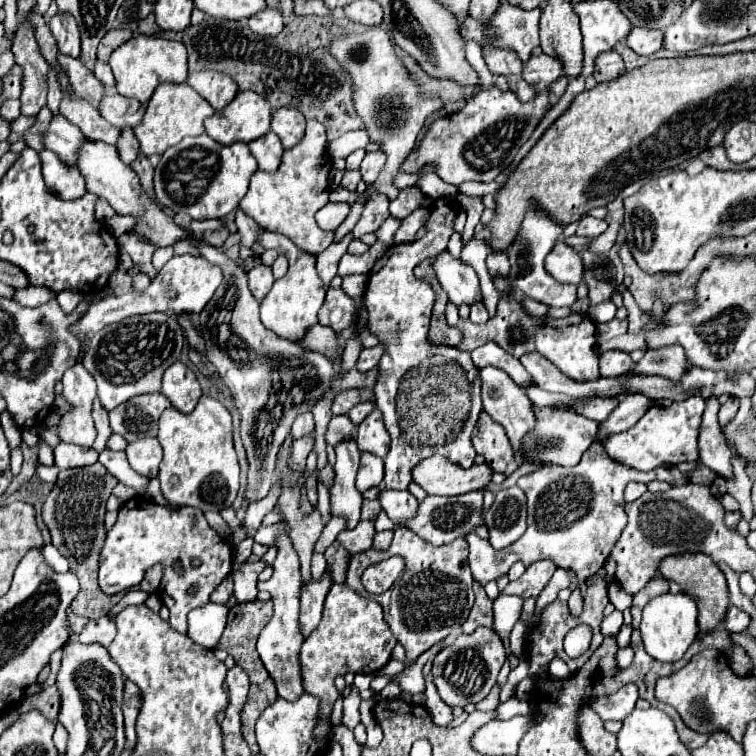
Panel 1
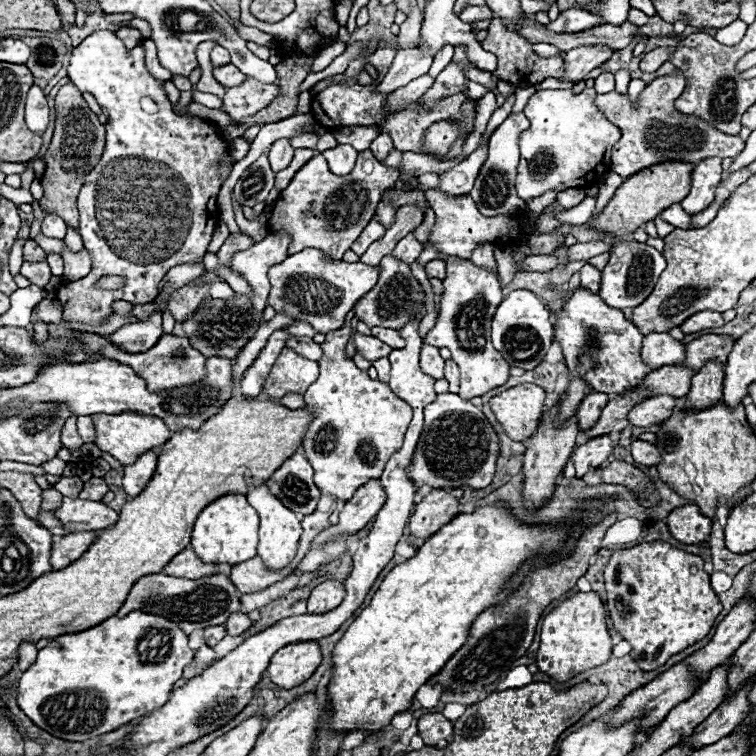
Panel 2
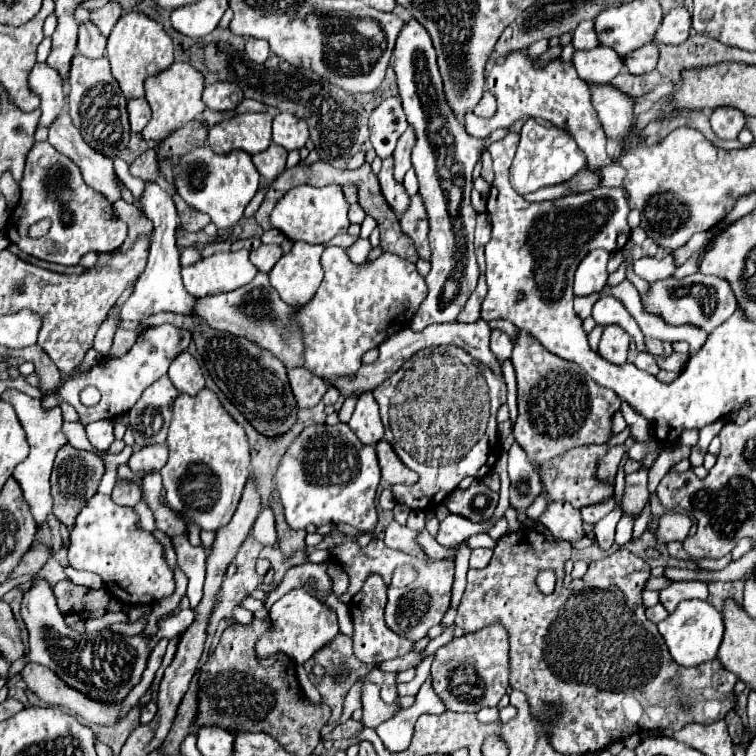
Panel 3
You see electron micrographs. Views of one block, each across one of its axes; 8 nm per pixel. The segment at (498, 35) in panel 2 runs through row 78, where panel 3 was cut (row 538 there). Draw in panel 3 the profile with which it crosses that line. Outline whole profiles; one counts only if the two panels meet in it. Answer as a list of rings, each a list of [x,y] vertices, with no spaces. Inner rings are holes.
[[[522,528],[518,532],[512,532],[512,534],[506,534],[498,540],[496,548],[494,548],[494,556],[490,560],[490,564],[482,570],[474,570],[470,568],[468,570],[468,586],[466,586],[466,594],[462,596],[462,602],[458,606],[458,614],[456,614],[456,626],[464,628],[466,632],[476,632],[492,622],[500,622],[506,632],[510,634],[510,686],[514,690],[522,690],[528,698],[528,704],[530,704],[530,714],[544,724],[544,730],[550,738],[550,744],[554,750],[558,750],[560,754],[594,754],[594,752],[600,752],[604,748],[608,748],[610,744],[614,742],[620,742],[624,736],[622,734],[634,734],[634,732],[644,732],[644,730],[666,730],[666,728],[672,728],[672,730],[682,730],[686,724],[690,722],[700,722],[700,724],[710,724],[714,720],[722,720],[734,706],[736,706],[736,692],[734,692],[734,684],[736,684],[736,674],[732,672],[726,672],[724,666],[714,660],[714,662],[706,662],[702,666],[696,666],[696,668],[684,668],[684,666],[678,666],[672,658],[670,658],[670,652],[664,644],[664,640],[660,638],[660,632],[656,630],[656,624],[650,622],[644,614],[644,604],[642,604],[642,590],[644,590],[644,584],[646,580],[650,578],[650,566],[646,560],[642,560],[640,556],[628,552],[628,550],[618,550],[598,562],[592,562],[588,566],[588,572],[580,578],[580,580],[572,580],[570,586],[566,588],[562,584],[564,580],[564,564],[566,560],[570,558],[570,544],[564,542],[564,540],[558,540],[556,544],[550,544],[546,542],[546,538],[536,532],[536,530],[530,530],[530,528]],[[544,568],[552,568],[556,572],[556,590],[552,594],[542,594],[536,586],[536,576],[540,570]],[[680,704],[690,704],[690,710],[688,712],[682,712],[678,706]],[[720,706],[720,714],[708,714],[708,708],[716,708]]]

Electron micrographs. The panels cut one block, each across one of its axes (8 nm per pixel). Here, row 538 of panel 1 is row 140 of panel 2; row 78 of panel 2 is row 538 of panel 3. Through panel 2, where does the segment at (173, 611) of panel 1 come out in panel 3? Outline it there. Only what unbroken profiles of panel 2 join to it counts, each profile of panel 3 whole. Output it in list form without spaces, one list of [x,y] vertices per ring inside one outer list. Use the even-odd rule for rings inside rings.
[[[100,492],[94,498],[90,498],[86,508],[82,508],[82,512],[76,518],[76,526],[70,532],[68,560],[70,560],[70,566],[76,570],[96,572],[104,580],[106,590],[114,598],[118,598],[130,606],[152,604],[152,602],[158,602],[160,598],[166,598],[174,592],[174,574],[172,574],[172,568],[168,566],[168,562],[164,558],[164,546],[150,532],[142,530],[138,514],[132,508],[118,506],[112,502],[110,496],[100,494]]]

